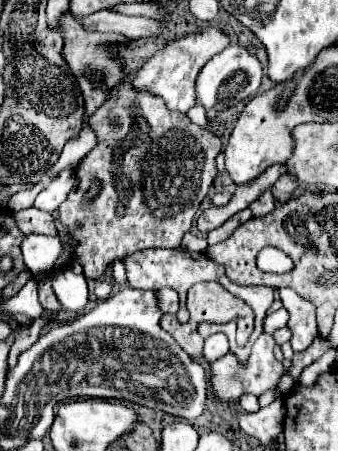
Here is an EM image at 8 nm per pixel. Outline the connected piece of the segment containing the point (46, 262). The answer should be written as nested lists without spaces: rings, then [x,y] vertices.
[[[29,234],[25,236],[25,242],[21,244],[21,248],[23,248],[25,266],[31,270],[33,278],[43,280],[51,276],[55,262],[63,252],[63,242],[59,236]]]

